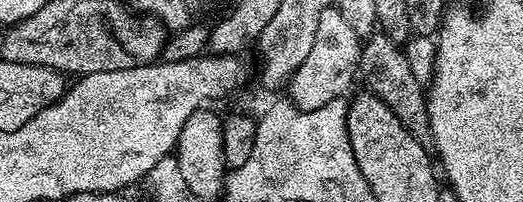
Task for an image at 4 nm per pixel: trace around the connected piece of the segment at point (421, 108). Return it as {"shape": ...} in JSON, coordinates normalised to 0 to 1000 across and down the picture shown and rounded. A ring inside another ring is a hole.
{"shape":[[[715,153],[690,223],[686,376],[688,391],[698,391],[696,431],[744,530],[748,564],[755,564],[755,584],[771,604],[771,624],[807,723],[818,738],[828,733],[816,475],[809,450],[809,416],[797,401],[786,356],[769,223],[759,218],[734,158]]]}

